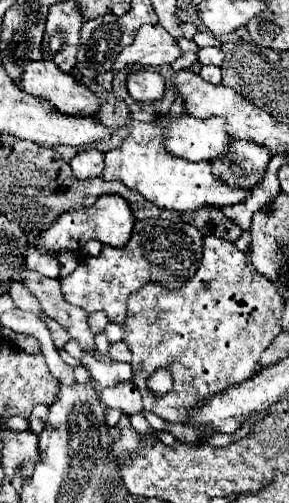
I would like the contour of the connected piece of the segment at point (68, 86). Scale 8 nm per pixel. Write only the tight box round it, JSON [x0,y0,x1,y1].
[20,60,100,116]

